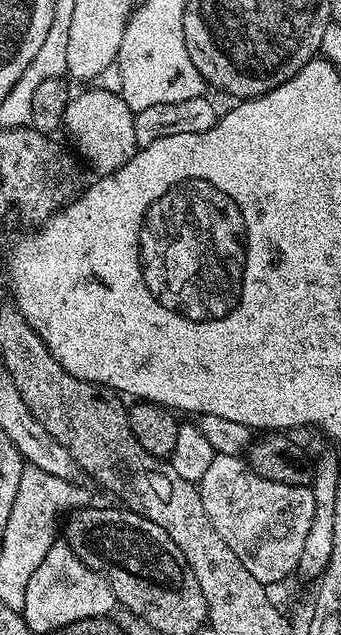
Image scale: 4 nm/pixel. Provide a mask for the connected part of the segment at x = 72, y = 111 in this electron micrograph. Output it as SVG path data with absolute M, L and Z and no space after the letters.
M87 88L84 94L76 93L71 101L67 103L65 108L65 116L63 117L62 129L67 130L67 134L71 137L70 145L77 151L78 157L88 162L96 171L96 175L102 176L112 174L114 170L119 170L127 161L135 155L137 149L137 136L135 135L135 115L129 104L125 102L119 92L114 89L98 89Z

